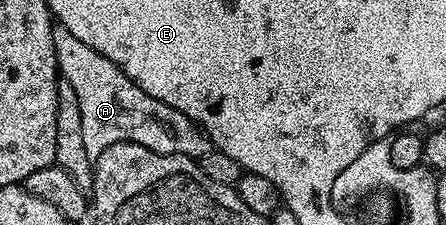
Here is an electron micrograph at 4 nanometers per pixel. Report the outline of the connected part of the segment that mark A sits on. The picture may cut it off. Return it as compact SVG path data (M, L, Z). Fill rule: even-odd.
M54 23L52 45L56 49L61 78L66 79L68 85L72 85L80 100L84 150L91 161L98 159L100 153L108 149L108 145L117 143L135 143L156 153L187 155L190 159L197 160L211 152L210 138L197 123L184 117L184 113L164 105L164 101L148 97L148 93L144 93L144 89L132 82L115 63L108 61L108 57L96 53L92 45L76 41L76 37L72 37L72 33L68 33L62 23Z

